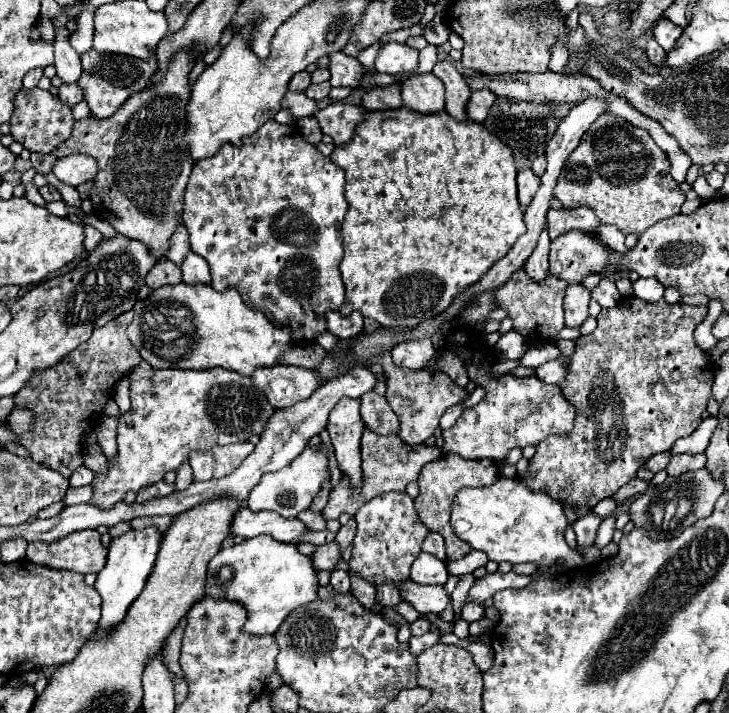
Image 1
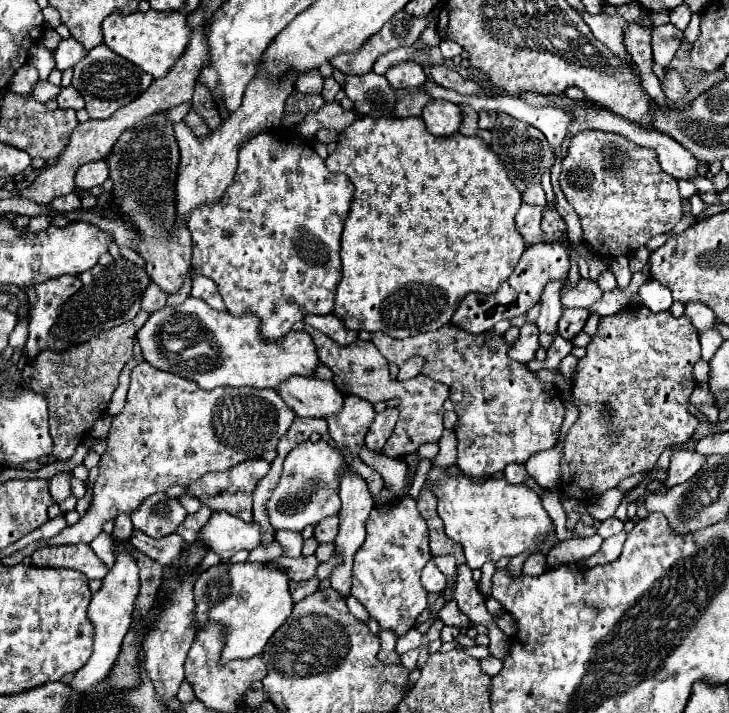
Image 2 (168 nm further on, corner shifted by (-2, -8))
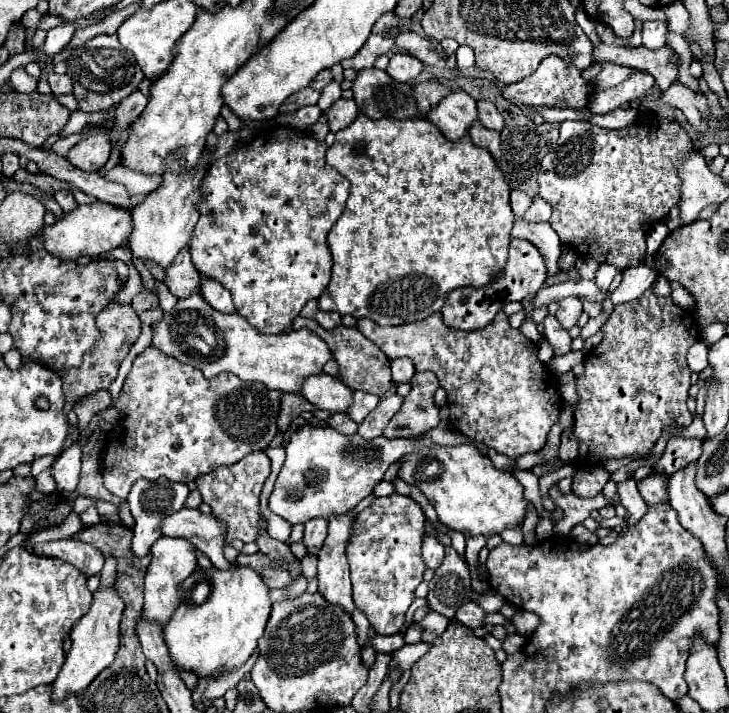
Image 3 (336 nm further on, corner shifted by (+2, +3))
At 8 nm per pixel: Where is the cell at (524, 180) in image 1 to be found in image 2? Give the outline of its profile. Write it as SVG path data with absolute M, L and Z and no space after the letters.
M521 204L517 212L517 228L521 236L525 238L527 244L537 244L543 242L543 230L541 230L541 216L543 216L543 206L533 206L533 204Z

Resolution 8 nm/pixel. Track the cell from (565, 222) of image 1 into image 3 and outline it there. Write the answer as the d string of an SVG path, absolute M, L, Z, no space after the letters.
M535 197L527 213L523 215L523 219L529 223L541 223L541 221L547 221L549 217L551 217L551 205L547 205L545 199L541 197Z

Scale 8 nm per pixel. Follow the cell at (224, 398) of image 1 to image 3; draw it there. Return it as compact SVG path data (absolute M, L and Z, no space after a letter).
M147 347L135 357L133 369L125 379L125 387L115 403L117 411L121 413L121 421L113 427L103 457L103 479L107 491L127 499L129 489L137 479L167 477L171 481L189 483L195 481L197 475L209 473L219 465L233 465L247 453L267 449L277 433L281 395L283 393L265 389L261 383L241 381L239 377L233 377L233 373L221 373L217 379L205 379L199 369L181 365L177 359L161 353L159 349Z

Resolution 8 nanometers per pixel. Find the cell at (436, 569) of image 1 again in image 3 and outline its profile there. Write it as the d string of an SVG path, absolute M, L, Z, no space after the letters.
M425 535L423 539L423 559L425 559L425 565L431 567L431 569L437 569L441 565L445 557L445 547L443 543L433 537L433 535Z

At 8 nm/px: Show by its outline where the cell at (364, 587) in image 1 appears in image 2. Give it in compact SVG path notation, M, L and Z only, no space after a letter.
M349 596L349 598L347 598L347 606L349 606L351 614L353 614L353 616L357 616L359 620L363 620L363 622L367 622L367 620L369 620L369 614L367 614L365 606L363 606L359 600L355 600L353 596Z

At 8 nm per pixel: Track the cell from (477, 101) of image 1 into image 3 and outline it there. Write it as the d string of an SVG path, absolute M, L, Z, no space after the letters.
M479 101L477 109L479 109L479 121L487 129L493 129L493 131L503 129L503 117L501 117L501 113L497 111L497 107L491 101Z

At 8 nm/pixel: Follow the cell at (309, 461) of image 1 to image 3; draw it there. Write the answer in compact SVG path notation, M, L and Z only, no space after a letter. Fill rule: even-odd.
M443 419L435 429L413 439L385 439L375 437L371 441L361 435L341 435L331 427L303 425L293 435L287 449L287 459L275 481L275 489L269 497L269 507L275 515L283 517L291 525L305 525L315 517L331 517L351 511L361 499L373 493L375 485L383 481L383 473L399 461L405 453L417 451L423 445L459 445L469 439L451 429L449 421ZM347 445L363 445L363 461L359 449L349 449Z

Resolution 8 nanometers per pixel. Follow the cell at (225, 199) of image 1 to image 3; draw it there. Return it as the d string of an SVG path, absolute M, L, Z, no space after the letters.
M275 127L271 133L255 137L251 143L239 145L229 155L213 161L209 165L203 181L201 181L201 187L199 187L201 189L201 201L197 203L199 223L193 231L193 239L191 239L191 245L189 245L193 265L197 267L197 271L201 275L215 279L225 289L229 289L231 295L233 295L233 301L235 301L235 311L241 317L245 317L251 325L255 325L261 333L281 333L281 331L289 329L293 319L303 309L303 305L309 299L317 299L325 291L325 287L331 279L331 263L333 261L331 261L331 251L327 247L327 231L335 225L335 221L341 217L341 213L345 209L345 201L349 197L349 181L337 169L333 169L325 163L325 151L327 151L325 141L317 141L313 137L307 137L305 133L301 133L297 129L291 129L291 127Z

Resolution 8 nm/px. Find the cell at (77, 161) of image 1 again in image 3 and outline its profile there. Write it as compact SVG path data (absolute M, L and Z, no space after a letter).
M93 125L91 135L73 145L73 149L67 155L67 161L81 171L101 169L107 163L111 151L111 139L105 131L107 131L105 127Z

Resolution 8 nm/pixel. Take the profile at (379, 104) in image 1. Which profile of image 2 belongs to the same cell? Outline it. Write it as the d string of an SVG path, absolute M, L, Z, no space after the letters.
M415 92L415 94L407 94L403 98L397 100L395 104L395 116L397 118L407 118L407 116L421 116L423 106L429 102L431 98L425 92Z

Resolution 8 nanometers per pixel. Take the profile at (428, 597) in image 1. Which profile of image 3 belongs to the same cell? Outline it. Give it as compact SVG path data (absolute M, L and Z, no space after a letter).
M473 601L467 603L467 605L463 605L463 607L459 607L459 609L457 609L457 615L455 615L455 619L461 621L463 625L467 625L469 629L483 627L485 617L487 617L487 613L485 613L477 603L473 603Z

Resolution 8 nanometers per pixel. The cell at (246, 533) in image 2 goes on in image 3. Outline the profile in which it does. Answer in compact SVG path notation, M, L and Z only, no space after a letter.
M183 507L161 521L161 533L167 537L185 537L199 551L203 551L217 569L229 567L223 557L225 527L213 515L203 515L199 509Z

